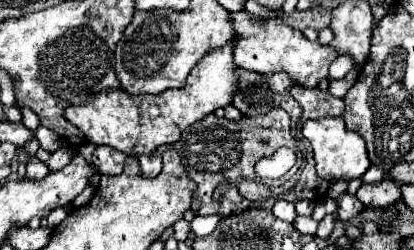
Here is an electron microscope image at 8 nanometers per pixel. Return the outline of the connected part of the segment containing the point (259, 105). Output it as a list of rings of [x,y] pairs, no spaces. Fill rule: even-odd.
[[[238,69],[238,89],[232,95],[232,105],[246,117],[264,115],[276,107],[286,109],[288,113],[298,103],[292,99],[290,89],[296,85],[290,75],[278,71],[272,75],[260,75],[252,71]]]

